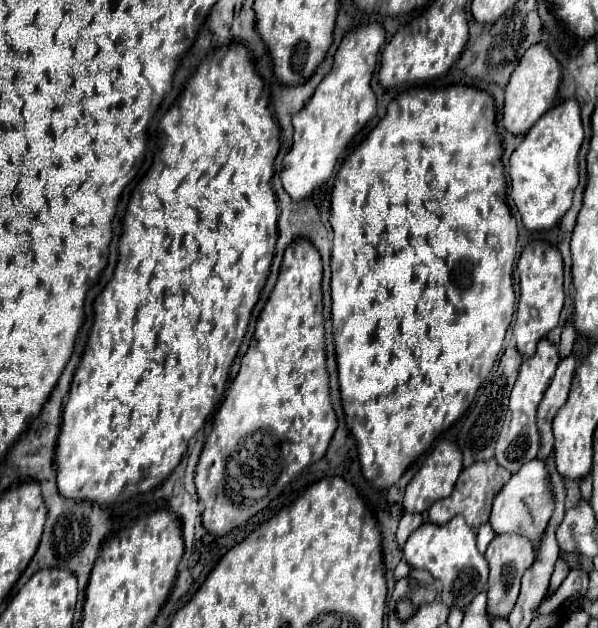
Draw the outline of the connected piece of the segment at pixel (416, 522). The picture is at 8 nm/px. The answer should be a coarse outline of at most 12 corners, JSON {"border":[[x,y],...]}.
{"border":[[403,513],[397,541],[405,545],[411,531],[423,523],[421,513]]}

